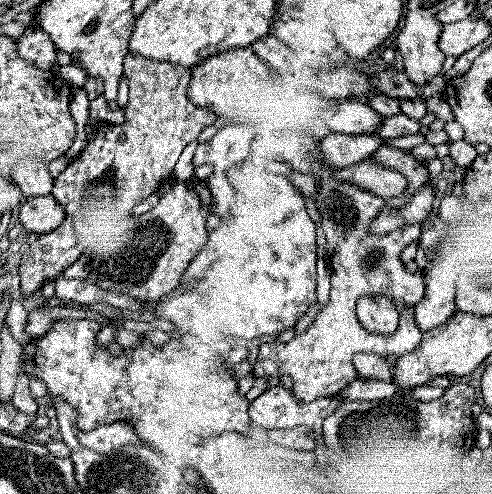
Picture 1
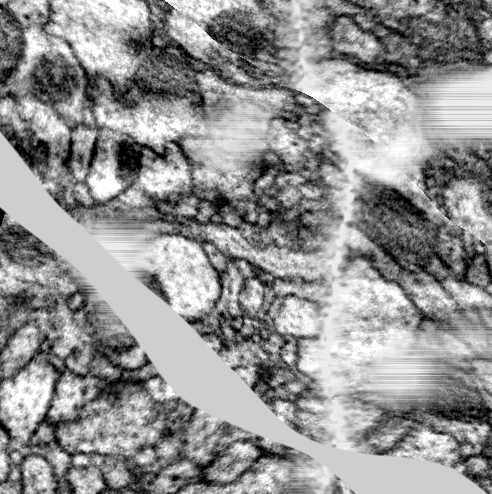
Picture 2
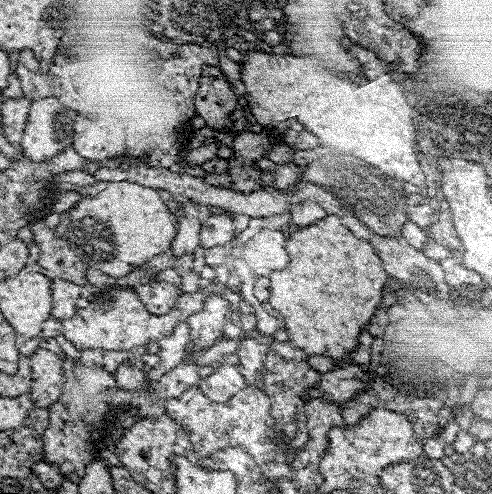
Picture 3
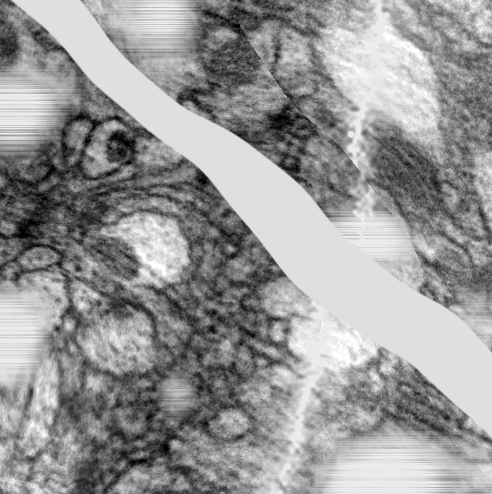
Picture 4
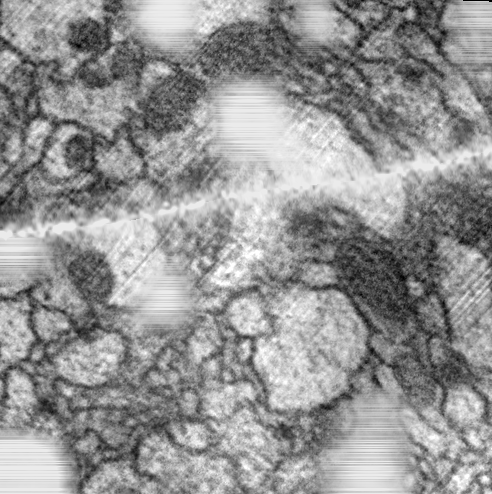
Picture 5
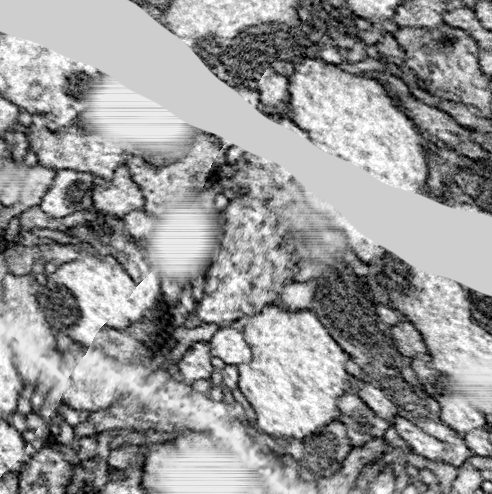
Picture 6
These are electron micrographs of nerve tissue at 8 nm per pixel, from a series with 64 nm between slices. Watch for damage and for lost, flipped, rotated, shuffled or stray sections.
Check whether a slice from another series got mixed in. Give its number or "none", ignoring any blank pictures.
1

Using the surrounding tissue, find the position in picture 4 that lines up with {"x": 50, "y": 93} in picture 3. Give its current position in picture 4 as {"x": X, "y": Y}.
{"x": 113, "y": 113}

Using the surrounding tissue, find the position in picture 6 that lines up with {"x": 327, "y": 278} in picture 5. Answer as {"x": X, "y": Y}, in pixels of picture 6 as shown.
{"x": 299, "y": 300}

